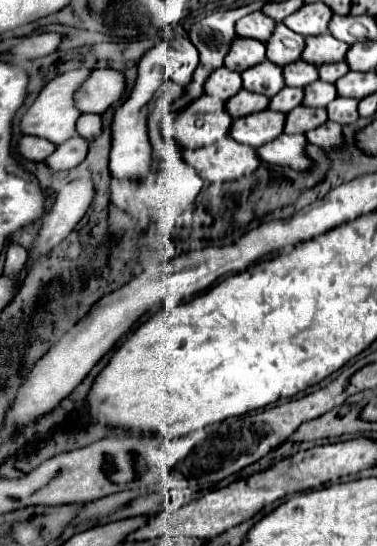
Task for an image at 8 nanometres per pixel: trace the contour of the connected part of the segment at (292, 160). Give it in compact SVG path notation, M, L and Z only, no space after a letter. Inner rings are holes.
M282 133L276 141L260 147L258 155L262 161L266 161L270 165L282 165L282 167L290 167L298 173L308 173L314 167L314 161L308 155L306 147L308 147L306 135Z

